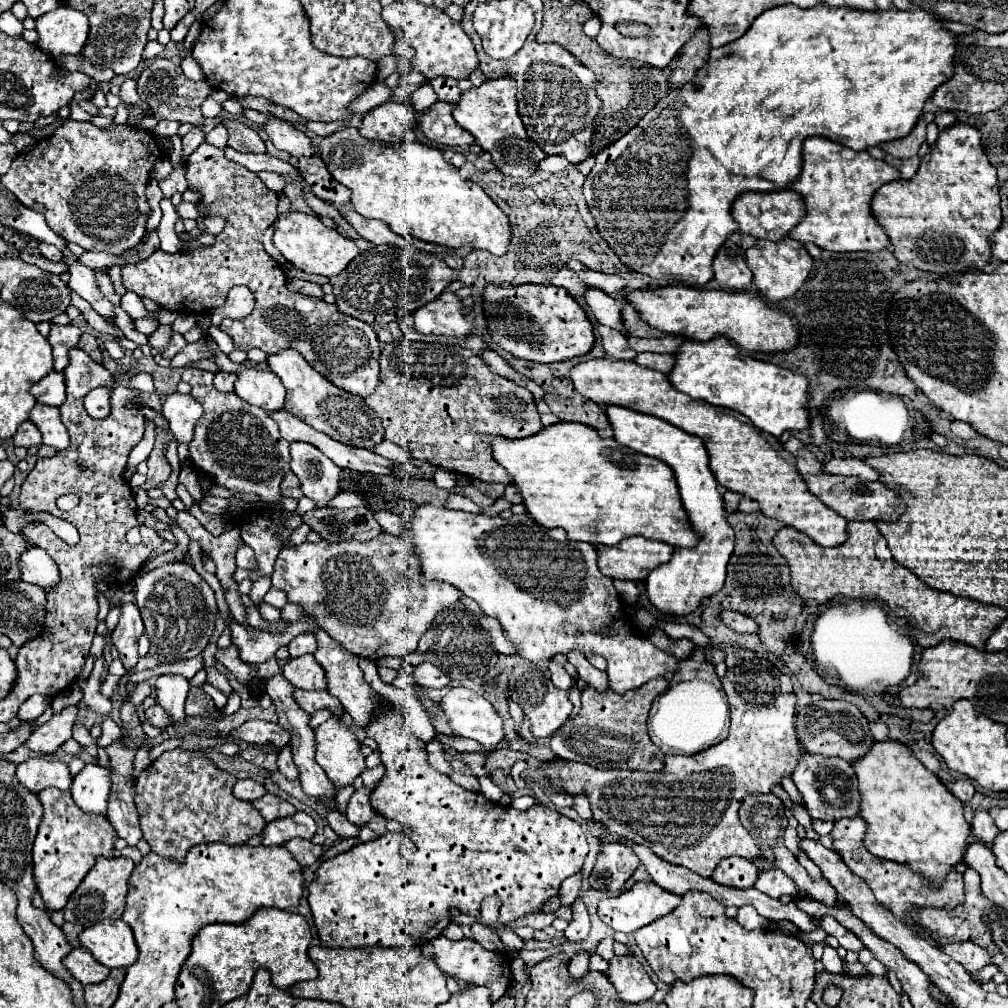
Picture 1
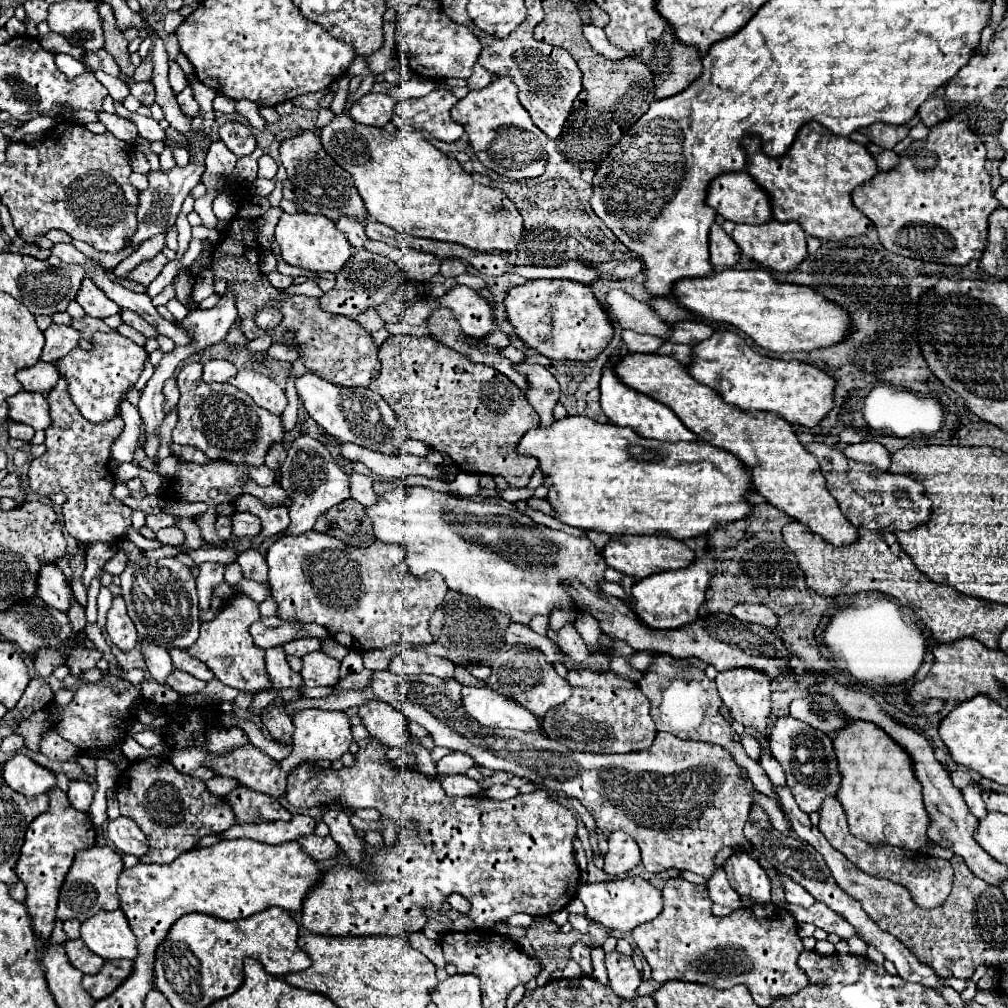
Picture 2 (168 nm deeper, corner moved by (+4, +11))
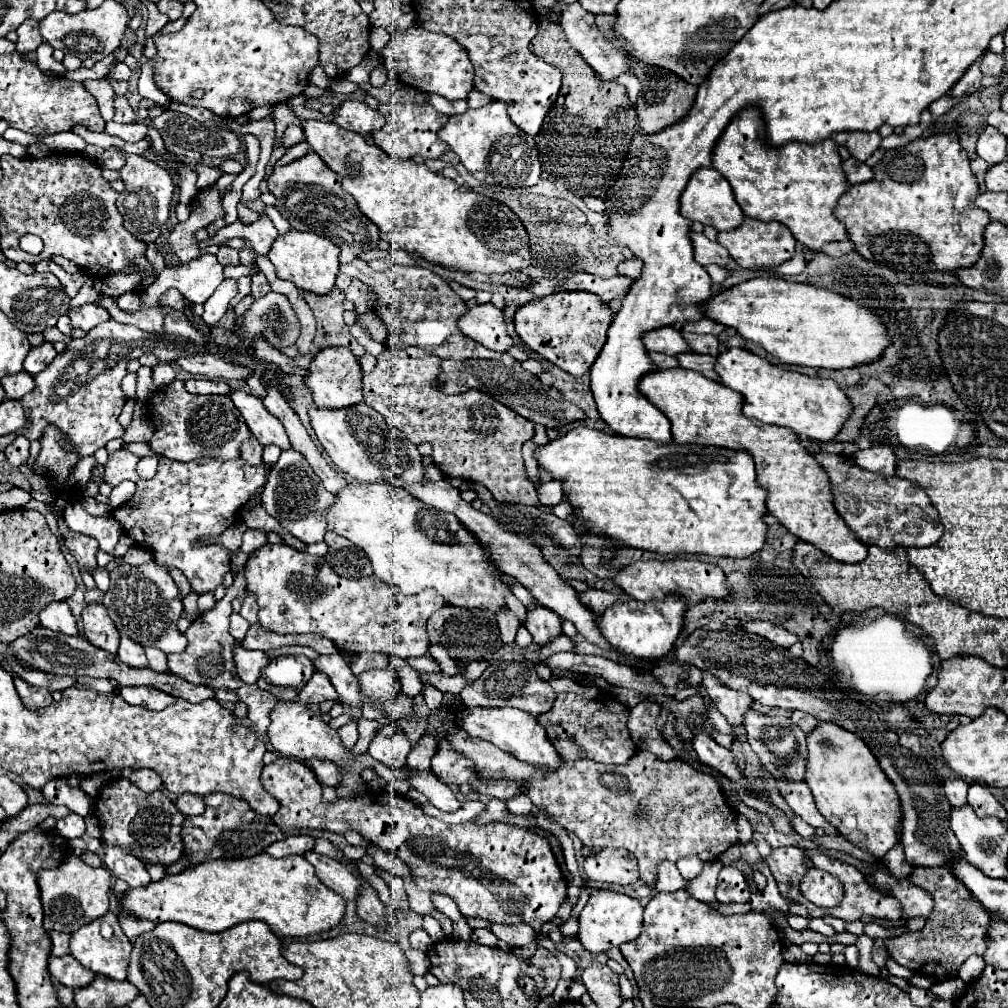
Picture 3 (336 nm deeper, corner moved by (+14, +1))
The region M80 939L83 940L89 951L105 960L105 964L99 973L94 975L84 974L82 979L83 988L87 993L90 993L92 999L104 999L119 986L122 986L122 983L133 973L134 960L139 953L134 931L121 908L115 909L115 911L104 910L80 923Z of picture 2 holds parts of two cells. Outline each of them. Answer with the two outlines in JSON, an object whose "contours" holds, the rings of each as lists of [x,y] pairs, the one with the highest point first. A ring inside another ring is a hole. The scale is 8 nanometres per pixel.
{"contours":[[[[121,908],[99,911],[80,923],[80,939],[89,951],[104,960],[134,961],[139,953],[134,931]]],[[[128,959],[105,960],[101,971],[94,975],[84,974],[83,988],[92,999],[101,1000],[122,986],[122,983],[133,973],[135,962]]]]}

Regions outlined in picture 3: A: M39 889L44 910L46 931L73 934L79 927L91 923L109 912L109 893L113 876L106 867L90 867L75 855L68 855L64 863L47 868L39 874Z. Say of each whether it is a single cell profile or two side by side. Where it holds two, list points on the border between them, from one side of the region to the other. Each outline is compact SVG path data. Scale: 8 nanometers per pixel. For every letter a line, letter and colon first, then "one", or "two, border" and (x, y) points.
A: one

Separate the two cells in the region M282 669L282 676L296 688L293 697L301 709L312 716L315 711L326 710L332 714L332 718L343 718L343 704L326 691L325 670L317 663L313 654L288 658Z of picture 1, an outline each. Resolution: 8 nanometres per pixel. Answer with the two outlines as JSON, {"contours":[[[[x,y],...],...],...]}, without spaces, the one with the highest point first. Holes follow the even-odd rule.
{"contours":[[[[313,654],[288,658],[282,667],[282,676],[296,689],[323,691],[327,689],[325,670],[317,663]]],[[[295,689],[293,693],[296,703],[308,714],[314,716],[315,711],[326,710],[332,714],[332,718],[342,719],[345,711],[343,704],[335,696],[331,696],[326,690],[306,691]]]]}

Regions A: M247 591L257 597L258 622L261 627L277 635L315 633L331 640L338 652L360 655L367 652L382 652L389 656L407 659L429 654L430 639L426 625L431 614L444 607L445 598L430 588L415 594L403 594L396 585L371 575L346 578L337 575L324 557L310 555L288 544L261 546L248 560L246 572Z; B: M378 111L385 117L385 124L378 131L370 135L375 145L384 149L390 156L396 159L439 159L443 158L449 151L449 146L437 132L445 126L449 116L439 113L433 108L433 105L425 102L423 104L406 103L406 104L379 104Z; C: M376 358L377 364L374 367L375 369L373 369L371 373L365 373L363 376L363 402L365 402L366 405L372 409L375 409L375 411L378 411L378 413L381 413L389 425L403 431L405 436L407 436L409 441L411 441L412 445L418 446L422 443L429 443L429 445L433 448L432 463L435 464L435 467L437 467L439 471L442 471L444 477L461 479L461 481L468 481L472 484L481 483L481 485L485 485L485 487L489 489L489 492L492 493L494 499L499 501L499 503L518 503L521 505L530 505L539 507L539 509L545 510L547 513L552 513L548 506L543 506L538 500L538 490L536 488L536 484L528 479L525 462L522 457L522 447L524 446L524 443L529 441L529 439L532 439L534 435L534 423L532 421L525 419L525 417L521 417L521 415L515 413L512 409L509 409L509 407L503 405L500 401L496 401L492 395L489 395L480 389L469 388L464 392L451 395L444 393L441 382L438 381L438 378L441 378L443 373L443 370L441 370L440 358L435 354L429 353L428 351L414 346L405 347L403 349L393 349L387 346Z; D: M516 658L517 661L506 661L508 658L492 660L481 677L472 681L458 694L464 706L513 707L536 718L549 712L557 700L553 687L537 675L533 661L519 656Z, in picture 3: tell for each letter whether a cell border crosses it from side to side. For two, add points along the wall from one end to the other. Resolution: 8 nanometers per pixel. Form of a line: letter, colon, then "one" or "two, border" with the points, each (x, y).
A: one
B: one
C: one
D: one

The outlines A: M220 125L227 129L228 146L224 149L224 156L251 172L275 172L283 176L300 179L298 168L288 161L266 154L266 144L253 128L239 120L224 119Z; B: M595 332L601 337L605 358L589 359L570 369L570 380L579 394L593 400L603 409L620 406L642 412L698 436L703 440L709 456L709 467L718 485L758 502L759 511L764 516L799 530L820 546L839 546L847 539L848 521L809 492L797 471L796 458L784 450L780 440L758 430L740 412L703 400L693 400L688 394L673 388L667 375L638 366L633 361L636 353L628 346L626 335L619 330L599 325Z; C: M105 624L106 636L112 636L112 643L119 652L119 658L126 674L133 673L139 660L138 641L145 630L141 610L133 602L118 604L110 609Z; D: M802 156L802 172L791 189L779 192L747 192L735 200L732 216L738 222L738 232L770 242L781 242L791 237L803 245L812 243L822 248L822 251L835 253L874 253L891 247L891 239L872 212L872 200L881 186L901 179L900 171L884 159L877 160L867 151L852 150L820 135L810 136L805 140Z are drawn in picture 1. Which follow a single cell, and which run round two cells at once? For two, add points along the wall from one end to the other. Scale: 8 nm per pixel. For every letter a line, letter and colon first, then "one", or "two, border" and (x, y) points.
A: two, border (228, 146), (230, 145), (238, 151), (264, 153)
B: two, border (605, 357), (619, 359), (632, 361)
C: two, border (122, 604), (120, 614), (111, 634)
D: two, border (791, 189), (795, 189), (802, 197), (806, 213), (788, 233), (789, 236)

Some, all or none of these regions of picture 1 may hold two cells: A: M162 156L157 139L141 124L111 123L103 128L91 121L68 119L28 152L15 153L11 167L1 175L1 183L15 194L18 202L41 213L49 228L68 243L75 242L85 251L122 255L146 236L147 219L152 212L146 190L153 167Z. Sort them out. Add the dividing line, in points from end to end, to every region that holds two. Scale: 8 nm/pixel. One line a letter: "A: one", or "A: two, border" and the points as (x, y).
A: one

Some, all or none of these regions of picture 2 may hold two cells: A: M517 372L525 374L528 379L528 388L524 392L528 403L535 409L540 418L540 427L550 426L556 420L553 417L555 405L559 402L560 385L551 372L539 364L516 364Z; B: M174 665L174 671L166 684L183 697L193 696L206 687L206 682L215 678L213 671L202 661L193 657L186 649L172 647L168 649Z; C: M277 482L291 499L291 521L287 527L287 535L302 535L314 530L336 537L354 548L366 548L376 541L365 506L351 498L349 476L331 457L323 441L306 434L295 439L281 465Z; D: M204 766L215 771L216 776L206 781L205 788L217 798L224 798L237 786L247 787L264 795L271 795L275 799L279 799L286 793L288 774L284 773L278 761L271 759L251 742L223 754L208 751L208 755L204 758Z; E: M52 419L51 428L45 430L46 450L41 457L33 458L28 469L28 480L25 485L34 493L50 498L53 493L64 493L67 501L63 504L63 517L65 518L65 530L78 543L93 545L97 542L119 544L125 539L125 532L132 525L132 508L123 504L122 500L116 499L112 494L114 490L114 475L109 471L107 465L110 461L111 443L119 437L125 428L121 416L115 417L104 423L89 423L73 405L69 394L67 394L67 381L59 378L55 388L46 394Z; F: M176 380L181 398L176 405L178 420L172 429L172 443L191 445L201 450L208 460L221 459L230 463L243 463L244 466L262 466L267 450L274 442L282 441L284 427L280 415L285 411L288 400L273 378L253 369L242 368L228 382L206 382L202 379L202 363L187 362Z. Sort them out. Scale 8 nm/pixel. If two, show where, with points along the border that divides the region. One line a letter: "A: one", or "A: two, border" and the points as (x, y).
A: one
B: two, border (174, 668), (184, 670), (205, 682)
C: two, border (350, 498), (346, 498), (331, 506), (314, 523), (313, 529)
D: two, border (216, 776), (232, 778), (239, 785)
E: one
F: two, border (228, 382), (242, 390), (256, 405), (279, 416)

